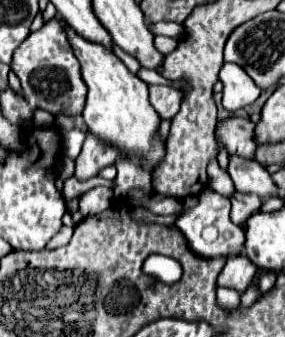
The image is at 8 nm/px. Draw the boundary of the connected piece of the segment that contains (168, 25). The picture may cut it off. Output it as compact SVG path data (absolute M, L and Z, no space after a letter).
M156 22L150 26L150 32L154 36L170 36L170 38L182 38L184 36L184 26L176 24L176 22Z

